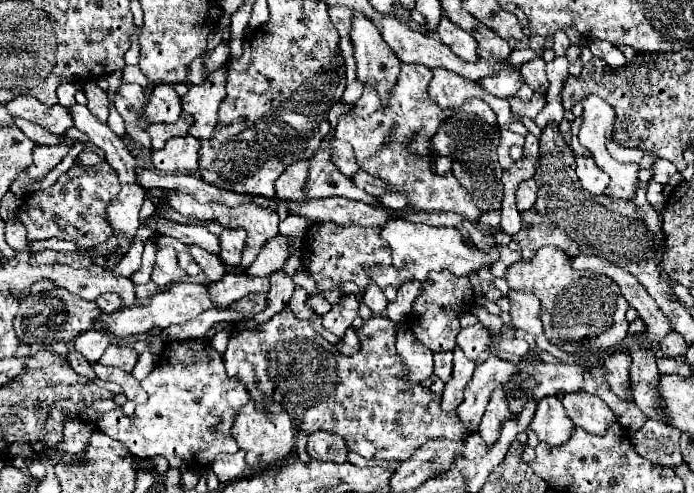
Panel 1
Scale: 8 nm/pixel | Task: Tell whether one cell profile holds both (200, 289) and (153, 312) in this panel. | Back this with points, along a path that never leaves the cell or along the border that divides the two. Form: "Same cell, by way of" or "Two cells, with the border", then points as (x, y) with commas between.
Same cell, by way of (182, 293)

